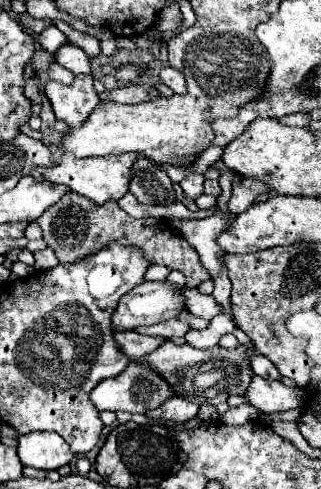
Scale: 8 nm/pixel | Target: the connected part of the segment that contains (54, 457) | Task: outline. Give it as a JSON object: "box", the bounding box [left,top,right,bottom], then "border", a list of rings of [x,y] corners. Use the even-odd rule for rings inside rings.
{"box":[17,433,73,471],"border":[[[27,433],[21,435],[17,441],[19,459],[23,465],[29,467],[53,471],[73,459],[69,445],[57,433]]]}

